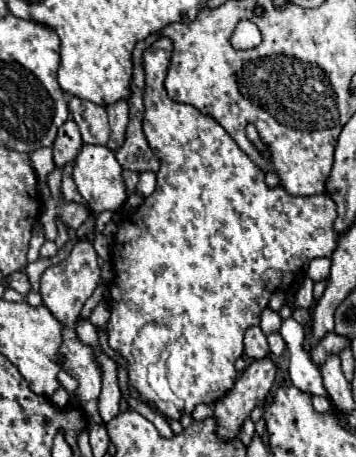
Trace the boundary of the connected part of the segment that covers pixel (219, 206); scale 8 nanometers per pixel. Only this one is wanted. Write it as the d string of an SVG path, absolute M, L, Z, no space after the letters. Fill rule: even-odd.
M161 37L143 57L147 73L143 131L161 161L161 169L157 171L155 191L119 225L113 237L111 263L115 277L109 287L111 317L107 337L109 347L127 359L129 385L141 395L141 401L151 401L165 419L179 421L183 413L191 413L199 403L213 403L235 385L235 361L243 355L243 333L259 325L259 315L269 305L271 295L303 279L311 259L333 255L337 247L337 233L333 233L337 207L327 193L291 197L281 187L267 189L261 169L241 153L239 145L217 121L191 105L171 101L163 87L171 51L173 45ZM159 361L165 361L171 391L183 401L183 409L159 399L149 387L147 367Z

